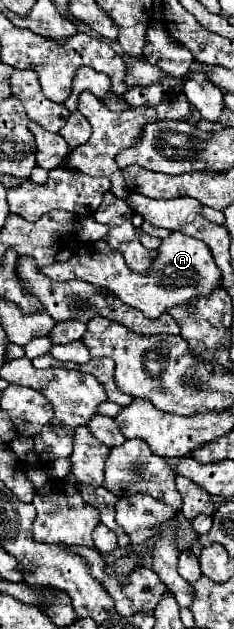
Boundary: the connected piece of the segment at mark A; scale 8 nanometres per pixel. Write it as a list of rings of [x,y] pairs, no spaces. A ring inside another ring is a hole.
[[[172,233],[170,237],[162,239],[160,247],[156,249],[156,259],[152,263],[152,273],[148,269],[146,275],[132,273],[128,265],[124,263],[124,257],[120,251],[112,249],[104,239],[94,243],[84,243],[70,261],[66,263],[54,263],[50,267],[42,267],[40,271],[48,275],[54,281],[88,281],[96,287],[110,289],[118,299],[124,303],[138,307],[146,317],[156,319],[162,313],[166,313],[170,307],[178,303],[186,303],[192,297],[208,295],[218,287],[218,267],[214,263],[214,257],[210,255],[210,249],[200,239]]]

